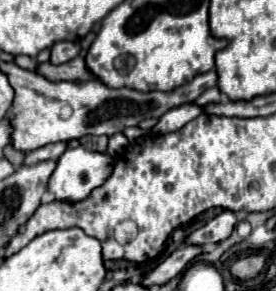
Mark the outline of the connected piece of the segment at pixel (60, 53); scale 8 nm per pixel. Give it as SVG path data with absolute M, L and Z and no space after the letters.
M59 41L57 45L51 47L51 59L49 59L49 63L61 65L61 63L71 61L71 59L77 57L77 55L79 55L79 43L73 43L73 41Z

